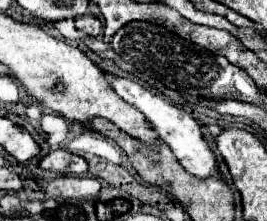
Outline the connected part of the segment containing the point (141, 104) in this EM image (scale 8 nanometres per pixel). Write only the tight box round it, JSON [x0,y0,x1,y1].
[110,76,218,180]

